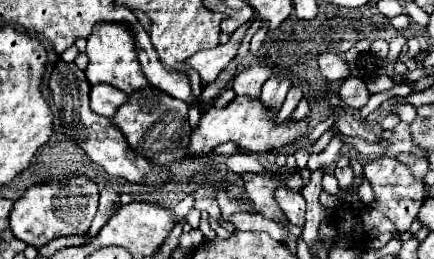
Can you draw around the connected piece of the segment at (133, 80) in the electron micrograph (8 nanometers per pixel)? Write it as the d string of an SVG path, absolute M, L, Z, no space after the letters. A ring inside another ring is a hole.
M100 21L90 37L88 37L88 47L86 47L86 55L90 59L88 69L86 69L86 77L90 81L90 85L98 85L98 83L108 83L116 89L122 89L124 93L134 93L138 89L146 89L150 87L148 79L144 77L144 73L140 71L140 63L138 63L138 53L136 53L136 39L134 33L128 25L124 23L106 23Z

